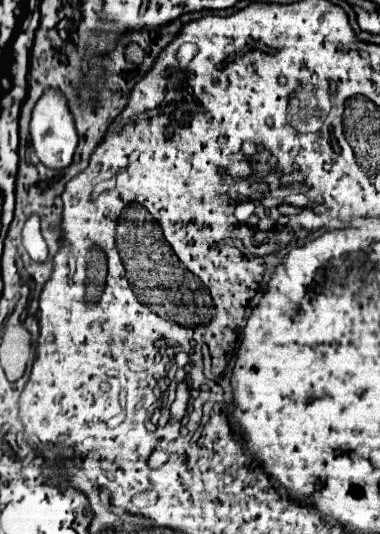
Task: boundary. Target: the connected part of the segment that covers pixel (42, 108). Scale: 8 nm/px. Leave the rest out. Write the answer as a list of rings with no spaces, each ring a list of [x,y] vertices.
[[[48,88],[36,102],[34,112],[32,112],[32,122],[30,122],[30,136],[32,136],[32,146],[40,162],[48,168],[62,170],[72,162],[74,150],[78,146],[78,134],[74,126],[74,116],[68,108],[68,100],[60,90]]]

